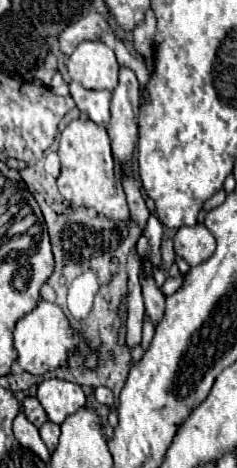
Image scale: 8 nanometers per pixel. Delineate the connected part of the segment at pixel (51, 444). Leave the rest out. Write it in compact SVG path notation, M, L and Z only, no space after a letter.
M45 422L41 428L39 428L39 434L41 434L41 440L47 444L49 450L55 450L57 446L57 440L59 440L59 426L53 424L53 422Z

